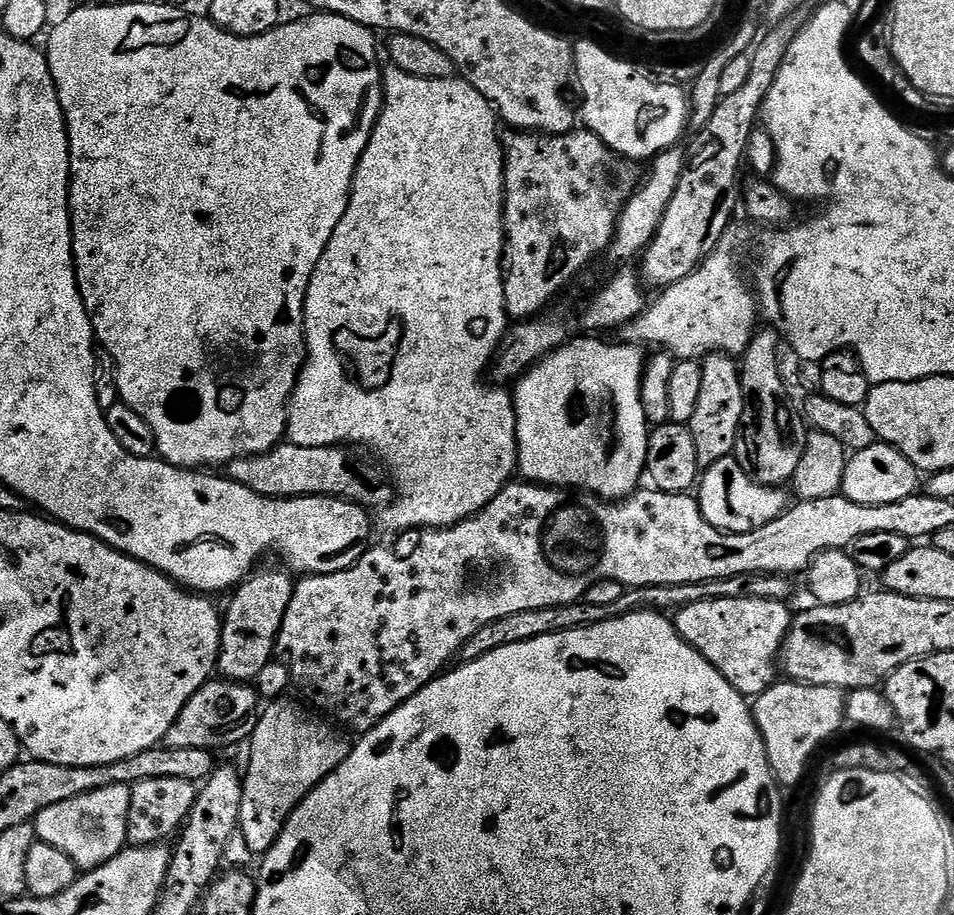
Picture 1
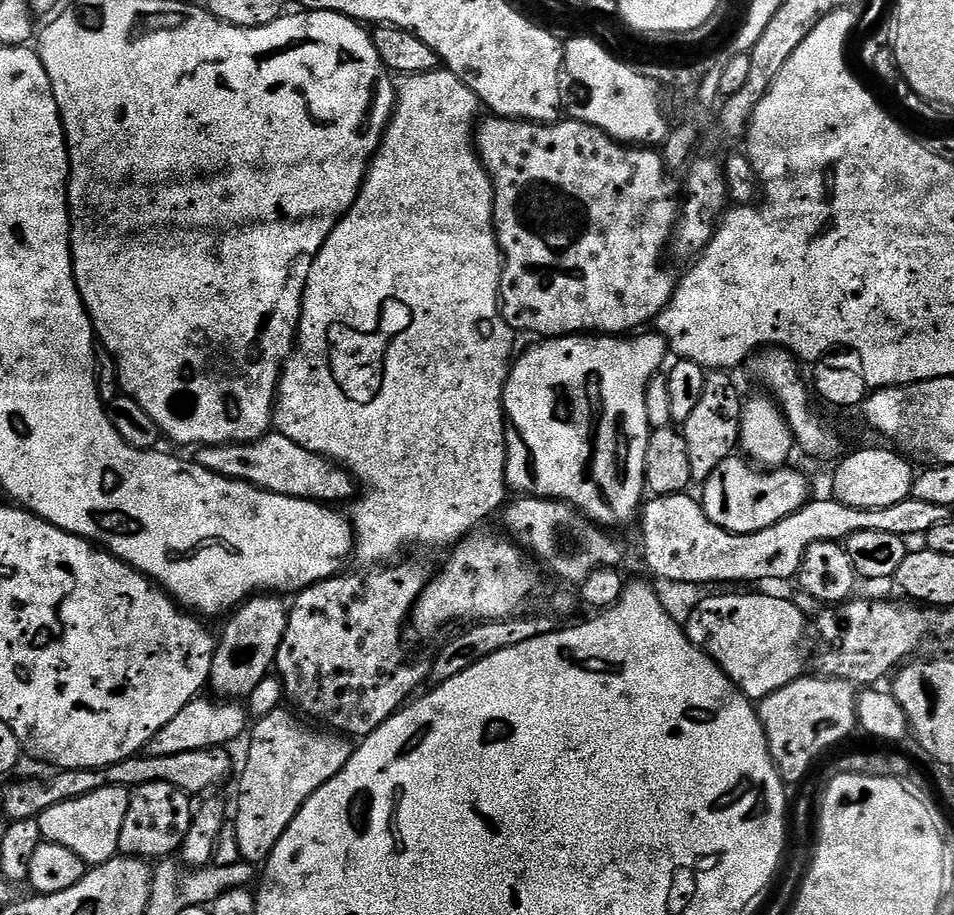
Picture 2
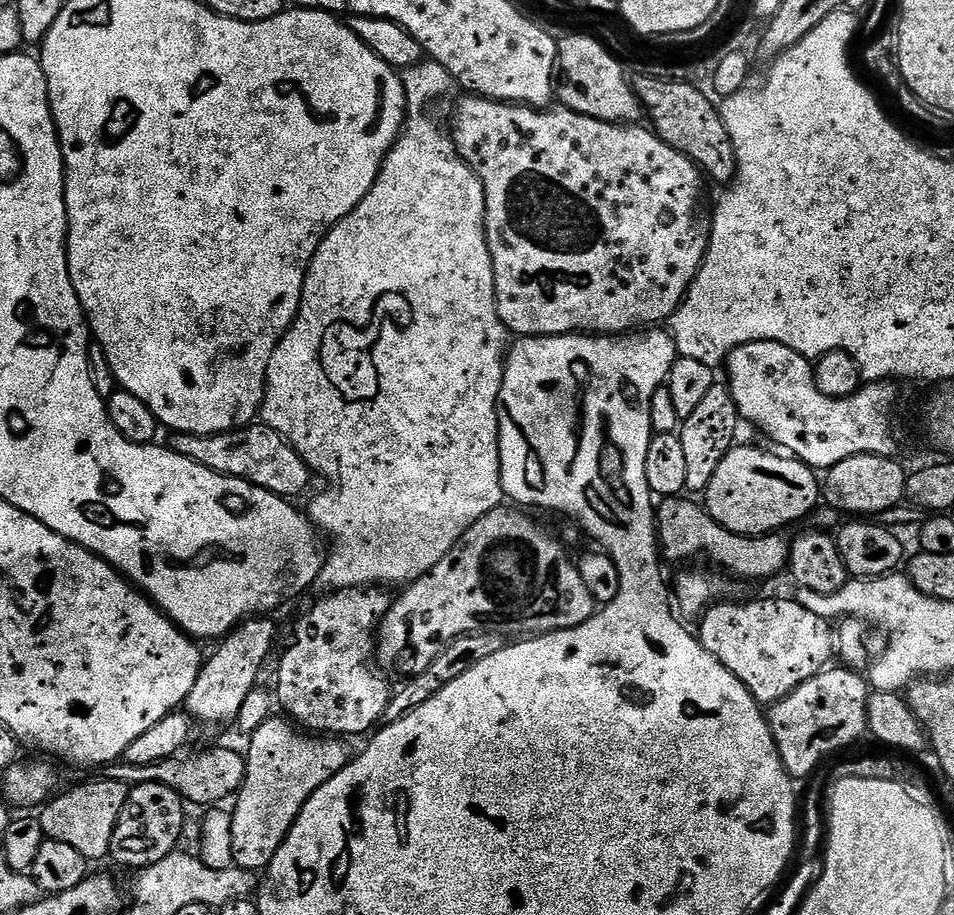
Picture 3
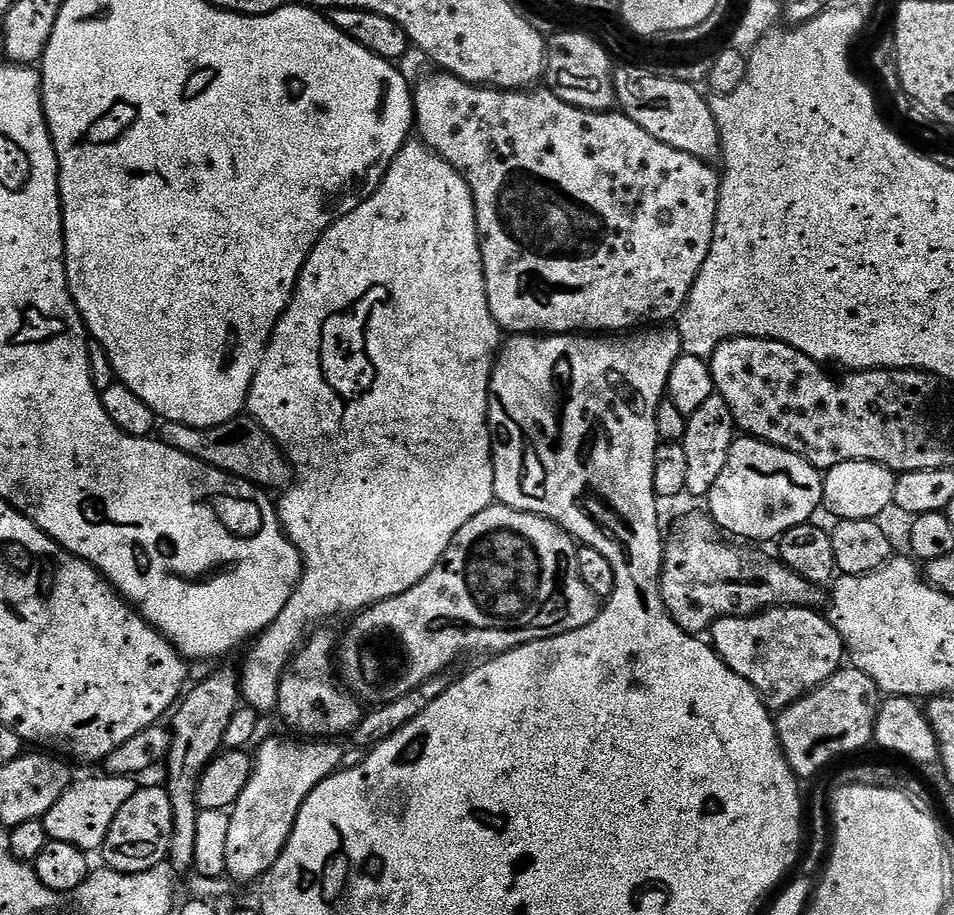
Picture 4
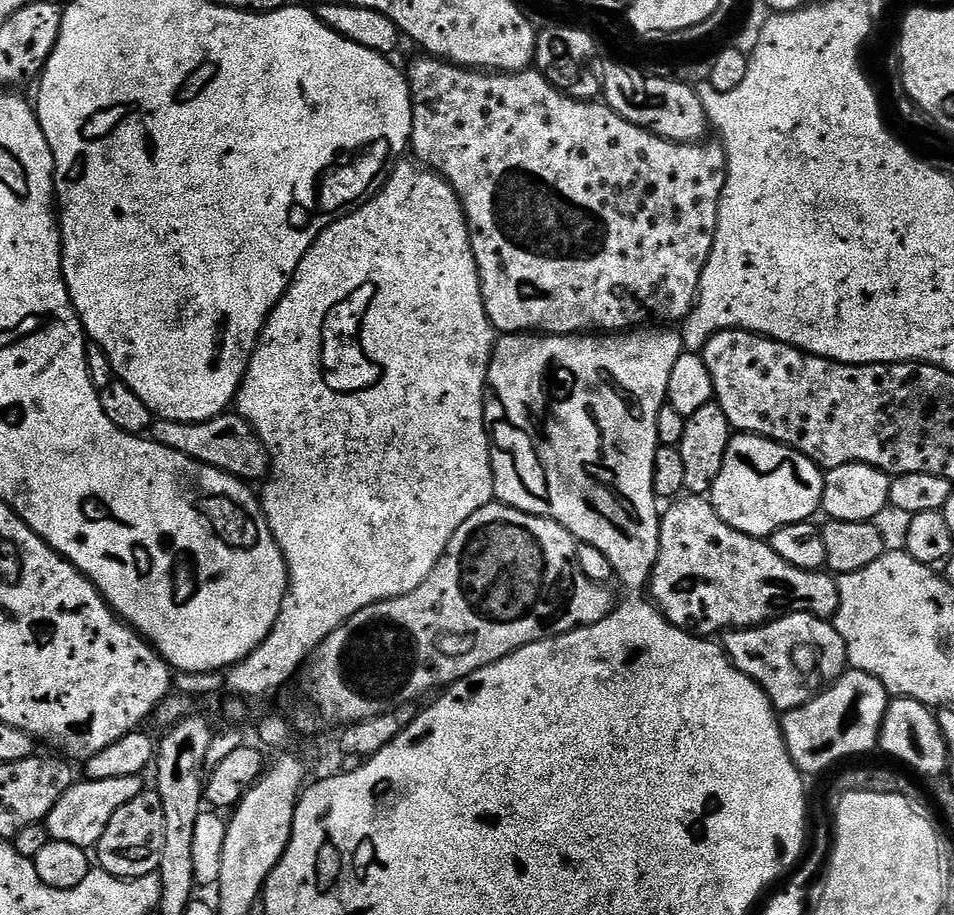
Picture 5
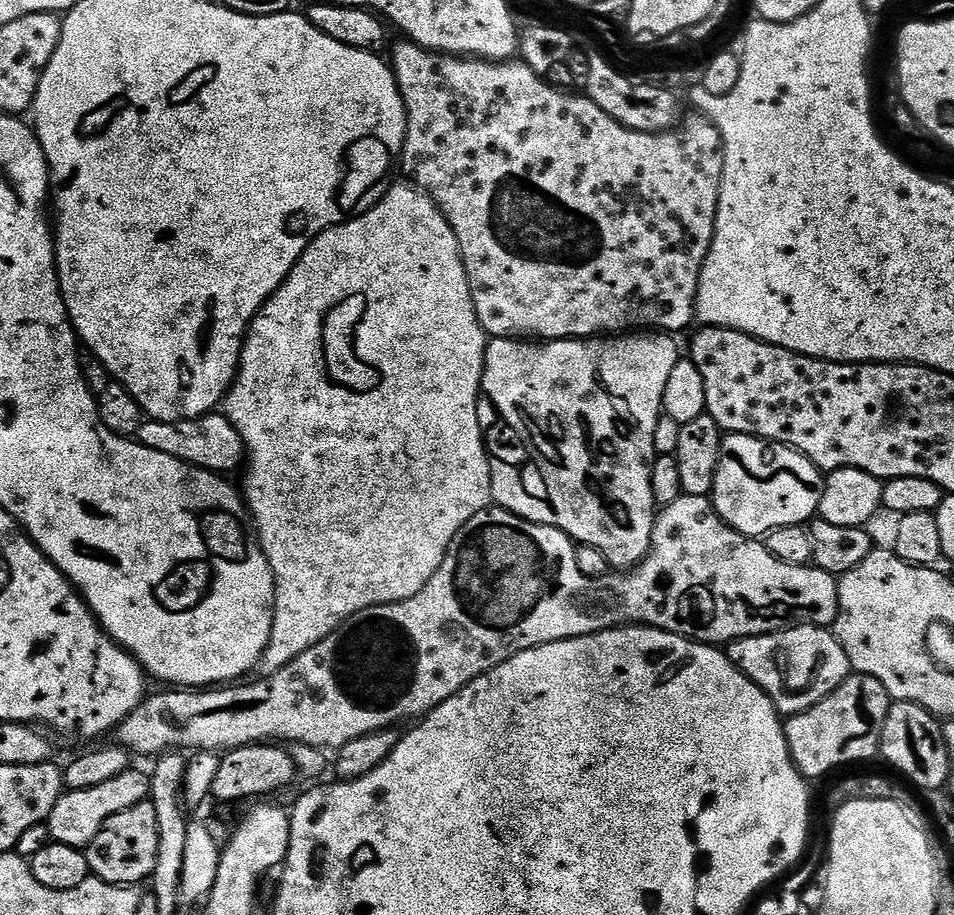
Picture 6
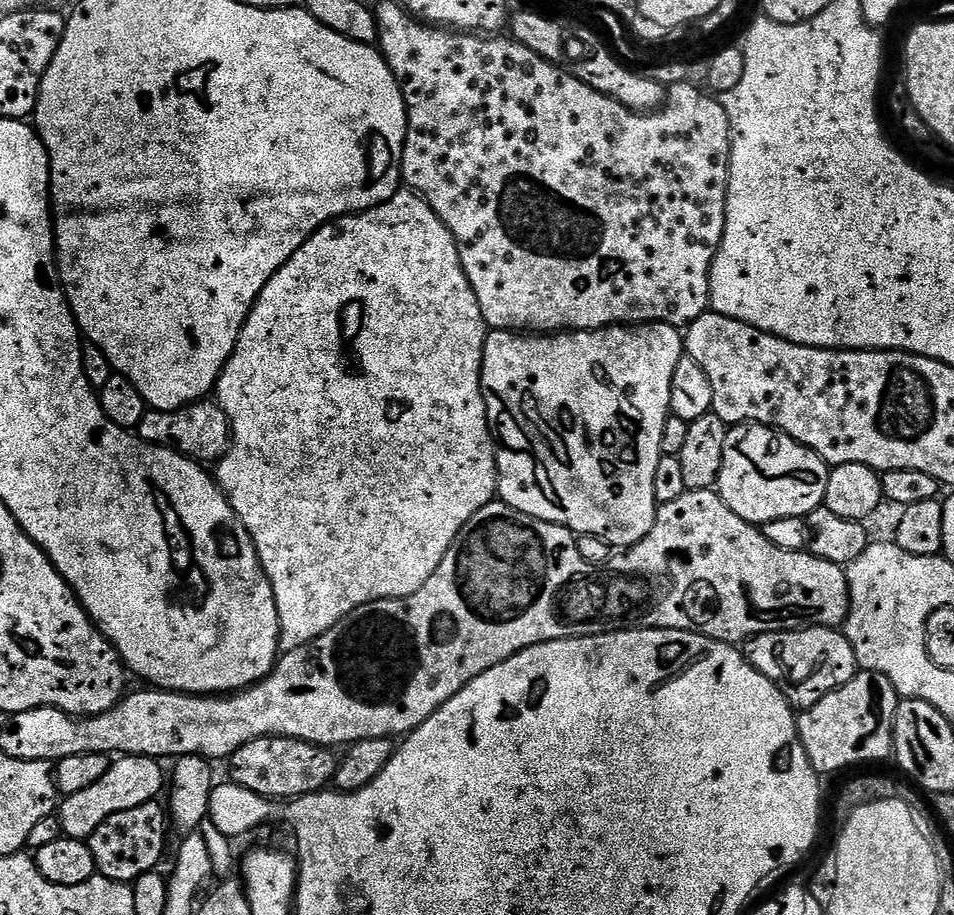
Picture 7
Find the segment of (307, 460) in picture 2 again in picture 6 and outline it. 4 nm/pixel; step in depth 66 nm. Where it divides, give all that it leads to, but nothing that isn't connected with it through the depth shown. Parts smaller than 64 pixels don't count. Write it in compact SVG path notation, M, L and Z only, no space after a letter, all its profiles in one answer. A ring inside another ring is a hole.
M223 414L199 416L196 420L177 420L176 423L162 422L151 418L145 419L140 427L138 439L141 444L152 450L162 450L187 464L196 464L200 468L209 468L212 472L232 474L236 467L246 460L246 449L240 431Z

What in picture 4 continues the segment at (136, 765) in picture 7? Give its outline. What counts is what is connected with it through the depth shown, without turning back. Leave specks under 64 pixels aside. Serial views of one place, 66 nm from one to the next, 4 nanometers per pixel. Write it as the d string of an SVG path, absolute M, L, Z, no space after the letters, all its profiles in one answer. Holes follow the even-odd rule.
M99 774L89 780L77 779L68 787L66 794L50 806L50 810L44 815L44 825L49 840L66 842L75 848L81 848L85 854L103 849L106 834L110 834L110 822L114 822L118 810L136 793L137 781L131 776L110 776Z

